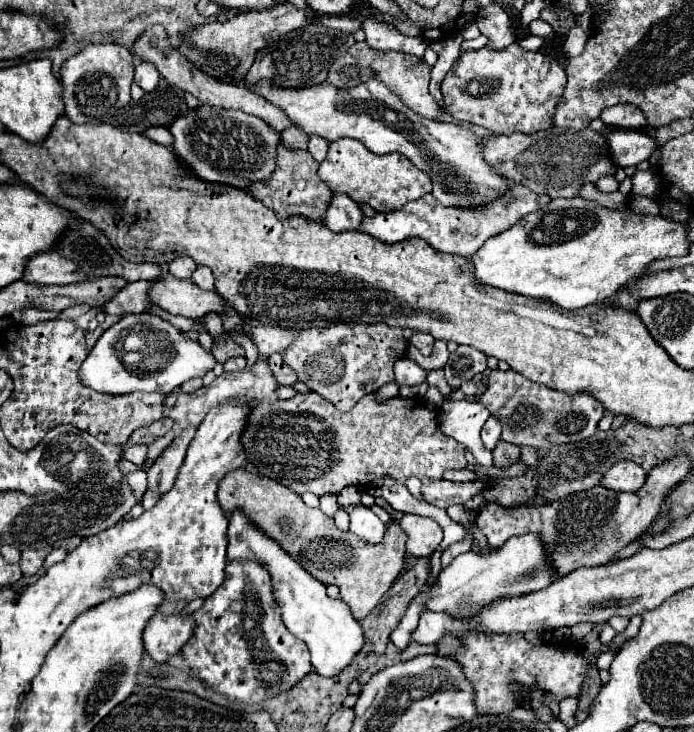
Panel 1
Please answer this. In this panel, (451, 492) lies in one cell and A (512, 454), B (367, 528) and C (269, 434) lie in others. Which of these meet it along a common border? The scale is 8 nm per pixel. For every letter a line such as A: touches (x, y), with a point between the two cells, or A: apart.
A: apart
B: apart
C: touches (432, 481)

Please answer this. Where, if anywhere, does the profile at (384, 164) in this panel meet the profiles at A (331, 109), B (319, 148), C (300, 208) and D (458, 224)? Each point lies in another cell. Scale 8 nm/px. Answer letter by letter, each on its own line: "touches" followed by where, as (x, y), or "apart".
A: touches (383, 153)
B: touches (327, 153)
C: touches (323, 181)
D: touches (403, 205)

